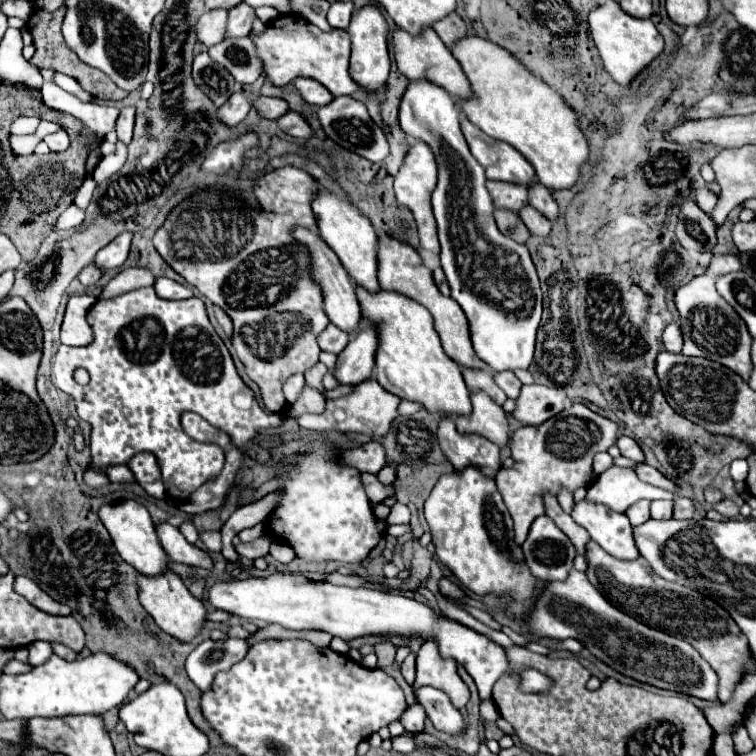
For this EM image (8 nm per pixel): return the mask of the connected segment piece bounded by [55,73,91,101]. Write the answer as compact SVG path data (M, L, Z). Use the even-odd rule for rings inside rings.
M55 73L55 83L57 83L59 87L67 89L69 93L75 93L75 95L77 95L77 97L81 97L83 101L89 101L89 99L91 99L91 95L89 95L89 93L85 93L85 91L77 85L77 81L75 81L75 79L71 79L71 77L65 77L65 75L61 75L61 73Z

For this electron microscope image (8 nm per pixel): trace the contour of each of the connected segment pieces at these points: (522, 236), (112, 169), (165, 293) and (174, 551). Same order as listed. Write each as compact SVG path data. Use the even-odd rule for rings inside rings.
M495 209L495 221L497 227L503 235L515 239L517 243L525 243L529 239L529 229L523 225L521 217L515 211L507 211L507 209Z
M117 141L115 151L113 151L111 155L103 157L91 175L93 175L93 179L95 179L97 183L101 183L101 181L105 181L107 177L111 177L113 173L117 173L117 171L125 165L125 161L127 161L127 145L121 143L121 141Z
M159 277L153 287L155 287L157 295L163 299L189 299L189 297L193 297L193 291L189 287L177 283L173 279L167 279L167 277Z
M159 523L157 525L157 537L159 543L163 547L163 551L177 563L185 563L185 565L193 565L193 567L203 567L203 569L211 569L211 557L185 541L185 537L181 535L181 531L169 523Z

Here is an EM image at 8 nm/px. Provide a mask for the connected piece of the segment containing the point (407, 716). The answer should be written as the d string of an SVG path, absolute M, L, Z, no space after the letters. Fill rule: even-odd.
M419 703L407 707L407 711L403 713L403 719L401 719L405 731L411 731L411 733L423 733L425 729L425 713L423 709L419 707Z

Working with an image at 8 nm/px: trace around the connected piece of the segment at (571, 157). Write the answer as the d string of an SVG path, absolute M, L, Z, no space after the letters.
M461 37L451 47L473 91L473 99L459 101L465 117L493 139L513 145L535 169L549 189L567 189L579 179L579 169L589 157L589 145L577 125L577 115L547 83L535 79L503 47L481 39Z

